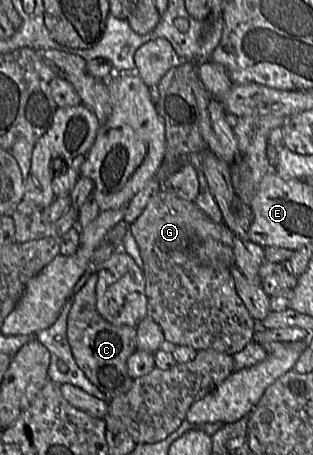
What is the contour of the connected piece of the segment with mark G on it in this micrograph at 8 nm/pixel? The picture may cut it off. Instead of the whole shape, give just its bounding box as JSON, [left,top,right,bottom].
[129,191,258,355]

